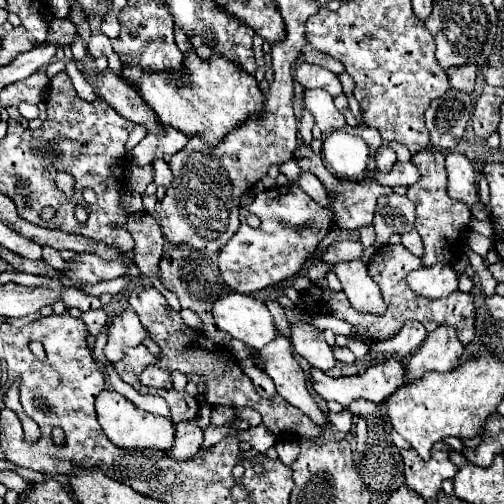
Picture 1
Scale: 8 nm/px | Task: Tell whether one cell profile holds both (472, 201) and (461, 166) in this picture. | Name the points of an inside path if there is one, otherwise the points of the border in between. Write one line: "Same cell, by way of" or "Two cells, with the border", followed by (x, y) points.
Same cell, by way of (459, 181)

